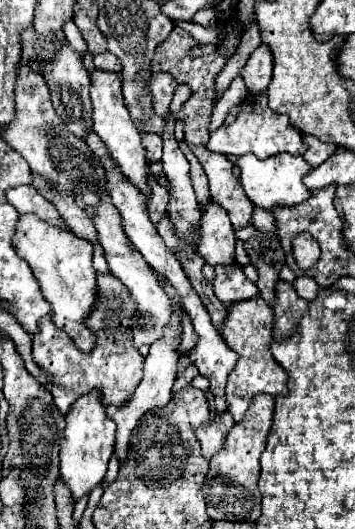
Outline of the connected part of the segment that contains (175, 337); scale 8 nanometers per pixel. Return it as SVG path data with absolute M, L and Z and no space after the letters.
M179 312L173 314L169 326L165 328L165 336L157 342L151 344L151 352L149 356L145 358L145 366L143 366L143 378L137 386L137 390L133 392L131 400L123 406L123 408L115 408L115 406L109 406L107 408L107 414L109 418L117 424L117 444L115 444L115 456L119 460L119 464L125 464L125 456L129 454L129 438L131 438L131 432L137 428L137 422L141 420L141 416L153 408L163 408L169 404L171 400L171 388L173 388L173 382L175 382L175 376L177 376L177 360L179 360L179 354L177 354L177 346L179 346L179 338L181 336L181 322L179 322Z

